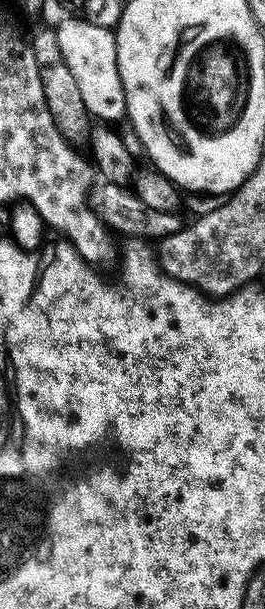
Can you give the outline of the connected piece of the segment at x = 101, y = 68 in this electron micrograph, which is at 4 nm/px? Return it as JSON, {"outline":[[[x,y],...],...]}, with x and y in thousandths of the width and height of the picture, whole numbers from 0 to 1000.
{"outline":[[[317,28],[245,30],[260,31],[208,44],[223,61],[223,87],[238,87],[238,100],[253,100],[253,113],[268,113],[298,151],[313,153],[313,172],[328,172],[340,190],[370,197],[468,197],[479,189],[472,148],[449,126],[438,56],[404,48],[374,48],[374,41],[343,41]]]}

